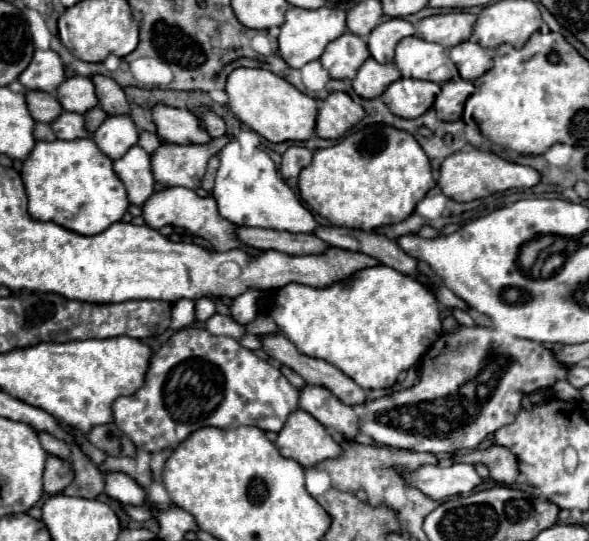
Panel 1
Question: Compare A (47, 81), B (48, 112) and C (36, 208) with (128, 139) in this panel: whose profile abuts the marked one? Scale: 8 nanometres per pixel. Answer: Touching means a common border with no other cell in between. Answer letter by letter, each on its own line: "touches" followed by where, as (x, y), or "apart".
A: apart
B: apart
C: touches (100, 149)

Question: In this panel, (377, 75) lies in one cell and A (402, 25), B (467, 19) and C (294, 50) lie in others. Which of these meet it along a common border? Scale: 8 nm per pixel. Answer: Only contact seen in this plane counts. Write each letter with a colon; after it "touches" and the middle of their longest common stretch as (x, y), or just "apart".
A: touches (377, 60)
B: apart
C: apart

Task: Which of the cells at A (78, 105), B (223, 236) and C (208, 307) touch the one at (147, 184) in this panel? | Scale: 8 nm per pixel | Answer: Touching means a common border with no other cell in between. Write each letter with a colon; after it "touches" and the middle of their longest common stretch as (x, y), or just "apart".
A: apart
B: touches (148, 198)
C: apart

